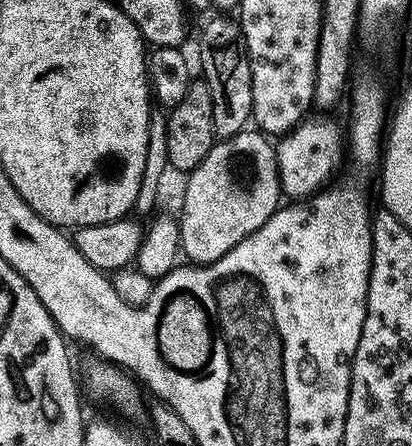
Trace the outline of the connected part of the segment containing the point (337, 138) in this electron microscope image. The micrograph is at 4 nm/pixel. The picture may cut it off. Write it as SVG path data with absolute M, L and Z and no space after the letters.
M316 113L283 136L275 148L280 190L289 200L300 201L333 182L332 174L339 169L340 162L346 159L346 135L332 117Z

